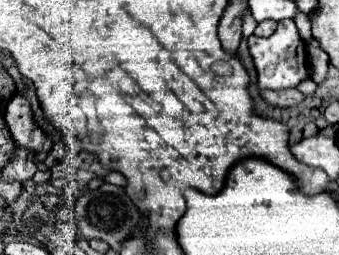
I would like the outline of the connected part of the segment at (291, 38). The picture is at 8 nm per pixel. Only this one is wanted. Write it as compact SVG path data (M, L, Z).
M281 20L275 34L269 38L260 38L254 34L247 38L249 52L253 56L253 62L259 72L259 88L265 90L283 90L283 88L295 88L299 82L309 78L309 64L307 64L307 52L305 44L297 32L297 26L293 20Z

